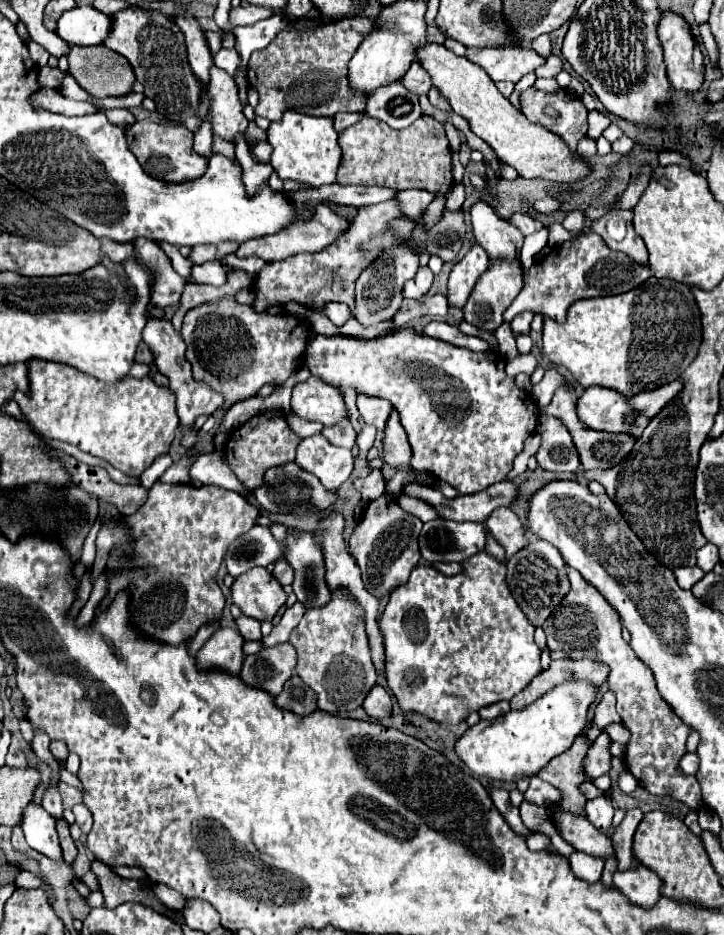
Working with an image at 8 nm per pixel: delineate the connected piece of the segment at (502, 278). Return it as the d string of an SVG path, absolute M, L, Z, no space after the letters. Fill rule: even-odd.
M491 259L489 269L479 277L479 283L475 285L473 293L469 295L467 305L463 307L463 315L467 323L473 323L485 331L495 331L503 323L503 311L511 305L511 301L519 295L523 289L523 271L521 265L515 261L505 259Z

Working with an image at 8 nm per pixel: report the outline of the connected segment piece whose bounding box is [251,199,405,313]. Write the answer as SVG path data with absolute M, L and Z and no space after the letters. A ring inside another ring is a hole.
M395 199L377 203L371 207L361 207L349 231L337 239L331 247L319 253L297 253L283 261L265 263L253 281L253 309L267 311L269 307L281 307L285 303L299 303L323 313L323 307L331 301L353 301L353 287L357 277L365 267L369 267L383 247L395 245L395 233L389 229L393 219L405 217Z

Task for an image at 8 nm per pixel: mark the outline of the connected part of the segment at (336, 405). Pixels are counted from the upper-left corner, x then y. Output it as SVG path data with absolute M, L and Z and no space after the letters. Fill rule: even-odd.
M313 375L307 383L299 383L299 387L295 387L291 409L303 419L319 421L327 427L339 423L339 419L347 415L341 391L329 387L323 379L319 379L319 375Z

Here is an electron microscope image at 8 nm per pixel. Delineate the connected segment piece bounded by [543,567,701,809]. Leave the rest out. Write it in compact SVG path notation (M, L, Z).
M567 567L571 591L563 597L559 611L543 623L547 635L547 647L551 651L565 651L571 659L599 659L611 667L609 689L617 695L617 713L623 725L629 729L631 739L625 745L625 767L637 779L637 783L651 795L669 795L675 801L685 803L691 809L701 807L701 789L695 777L681 773L679 759L687 753L685 743L691 729L669 709L665 699L655 687L653 671L631 651L631 645L621 637L621 617L607 603L607 599L587 583L579 571Z

